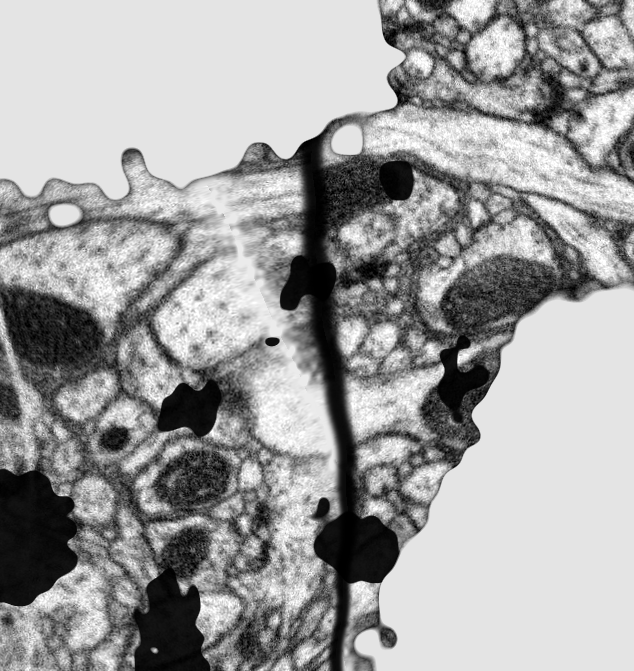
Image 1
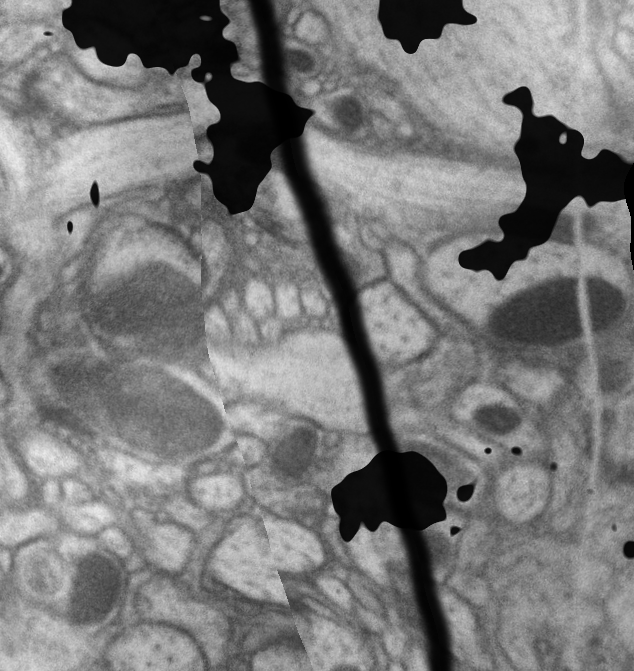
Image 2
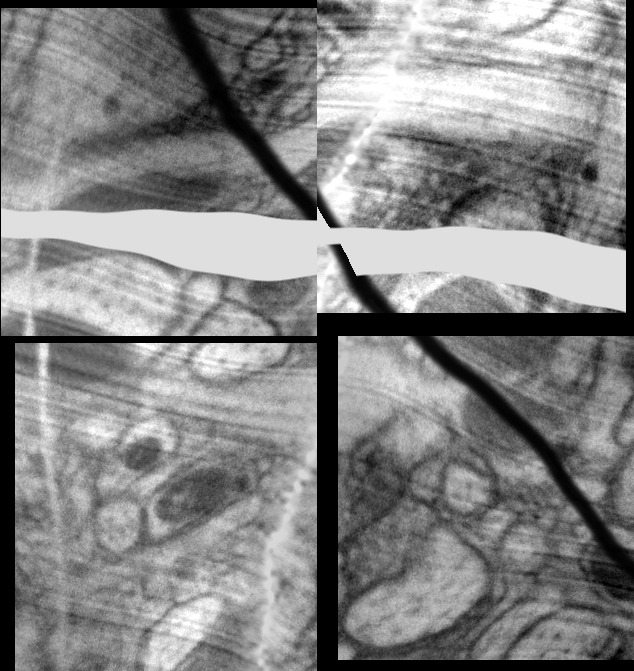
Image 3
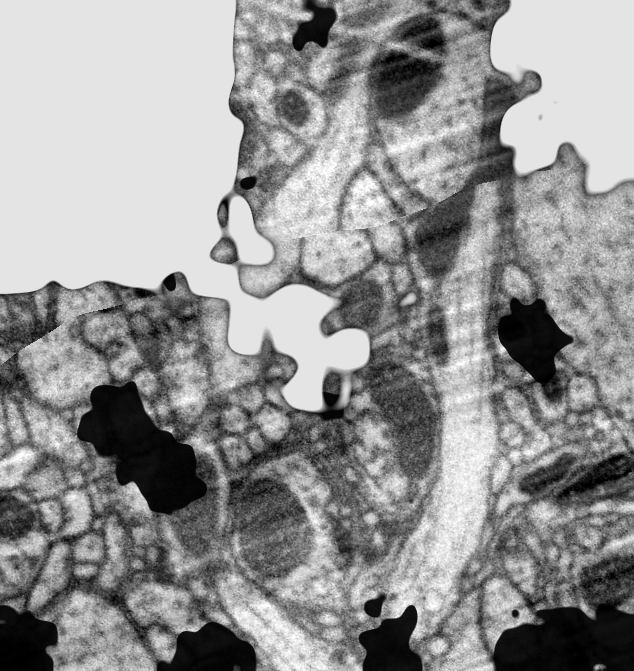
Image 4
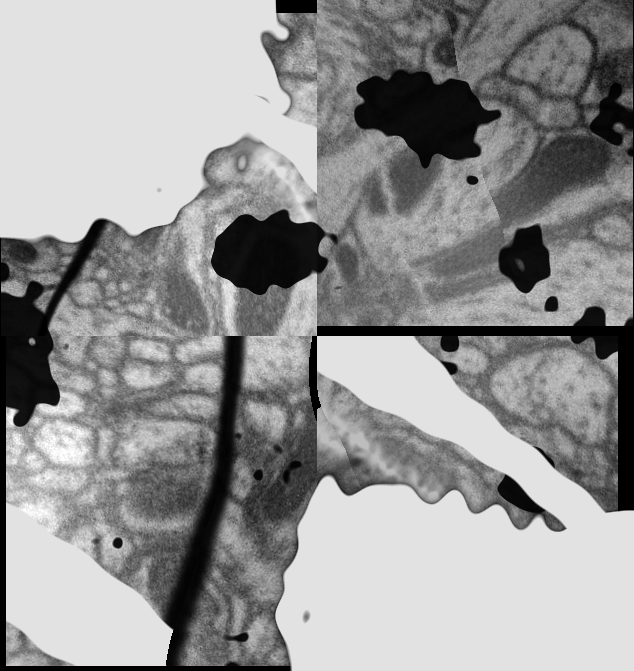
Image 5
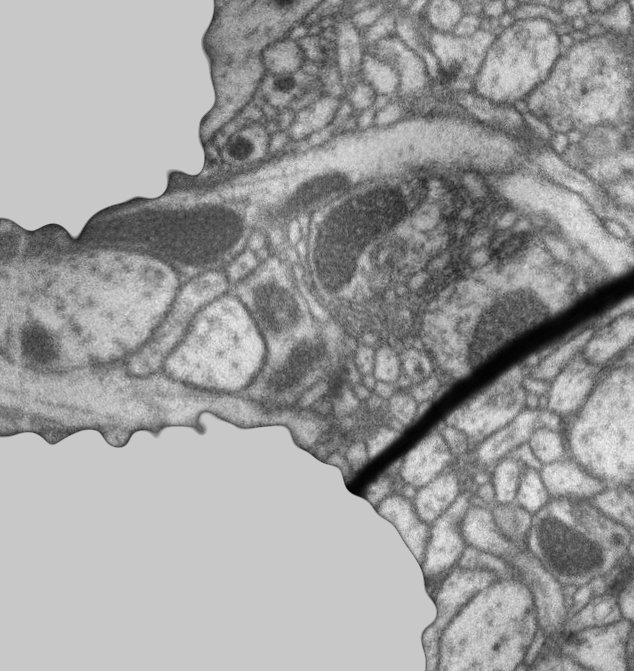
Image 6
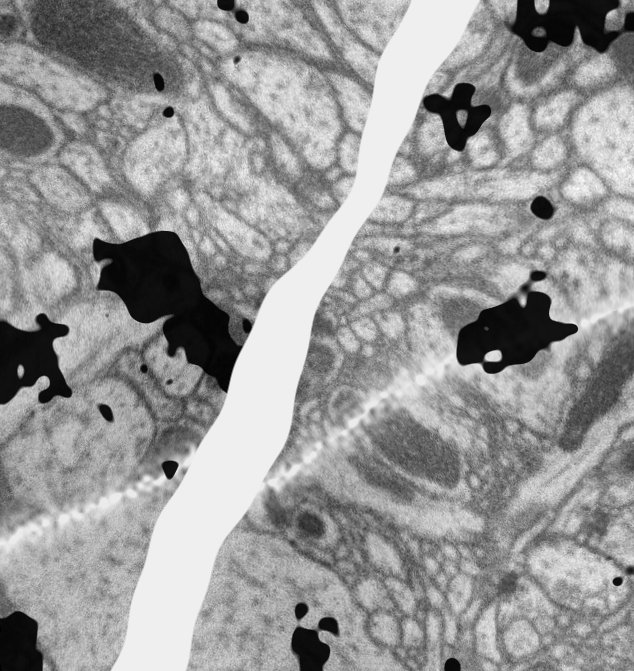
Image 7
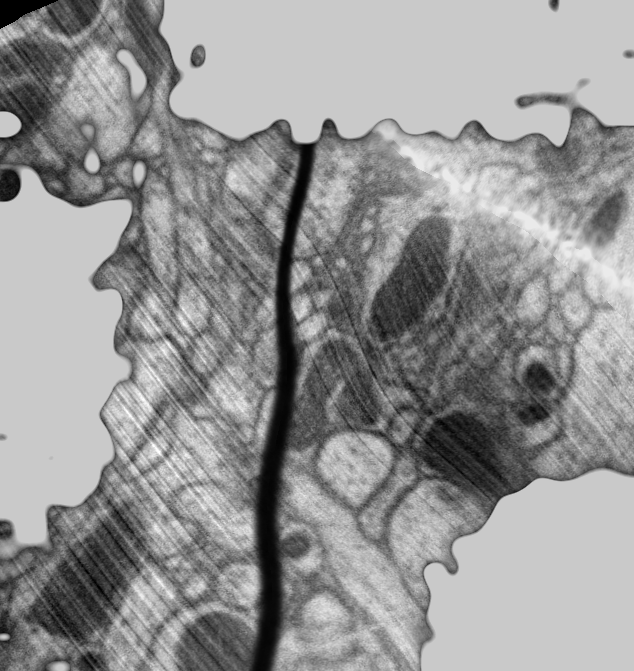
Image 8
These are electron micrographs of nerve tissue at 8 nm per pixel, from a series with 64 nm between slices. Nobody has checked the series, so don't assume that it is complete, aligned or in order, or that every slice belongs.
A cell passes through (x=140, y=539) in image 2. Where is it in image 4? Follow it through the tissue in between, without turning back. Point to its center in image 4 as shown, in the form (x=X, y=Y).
(x=50, y=428)

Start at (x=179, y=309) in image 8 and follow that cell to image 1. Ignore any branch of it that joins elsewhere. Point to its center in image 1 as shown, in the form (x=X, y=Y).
(x=430, y=483)

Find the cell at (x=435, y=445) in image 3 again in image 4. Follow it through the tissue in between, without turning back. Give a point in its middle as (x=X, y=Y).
(x=185, y=373)

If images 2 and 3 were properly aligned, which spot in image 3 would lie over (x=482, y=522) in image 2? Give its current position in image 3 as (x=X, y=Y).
(x=147, y=549)

